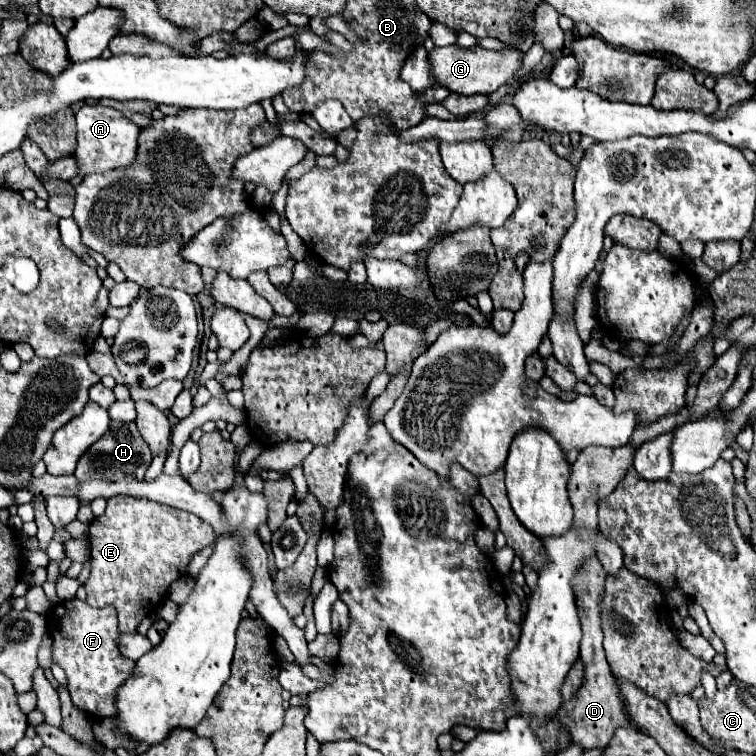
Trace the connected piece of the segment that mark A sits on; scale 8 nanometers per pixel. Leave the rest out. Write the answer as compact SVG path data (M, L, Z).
M100 103L82 105L76 113L78 123L78 143L74 149L74 159L78 159L78 177L88 177L90 173L112 171L118 167L126 167L134 161L138 149L140 127L126 119L120 111L112 107L104 107Z

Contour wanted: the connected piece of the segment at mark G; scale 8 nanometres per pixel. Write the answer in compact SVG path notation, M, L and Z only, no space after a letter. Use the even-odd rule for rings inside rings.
M448 45L448 47L434 47L428 53L428 61L432 67L432 75L436 85L446 87L452 93L460 95L490 95L494 93L500 85L504 85L508 79L514 77L514 73L520 69L522 53L516 49L502 49L502 51L488 51L482 47L470 47L462 49L458 45Z

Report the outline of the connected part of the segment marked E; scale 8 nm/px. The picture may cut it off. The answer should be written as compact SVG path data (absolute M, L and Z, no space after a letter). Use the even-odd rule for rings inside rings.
M118 495L110 497L106 511L102 517L96 517L90 521L90 577L84 583L86 589L86 603L90 607L106 607L112 605L118 611L120 619L120 633L136 633L136 627L140 621L154 609L158 607L166 595L168 587L182 575L188 573L188 563L194 553L204 549L216 539L212 527L202 521L198 515L174 509L150 499L138 499L138 497L128 497L128 495Z

